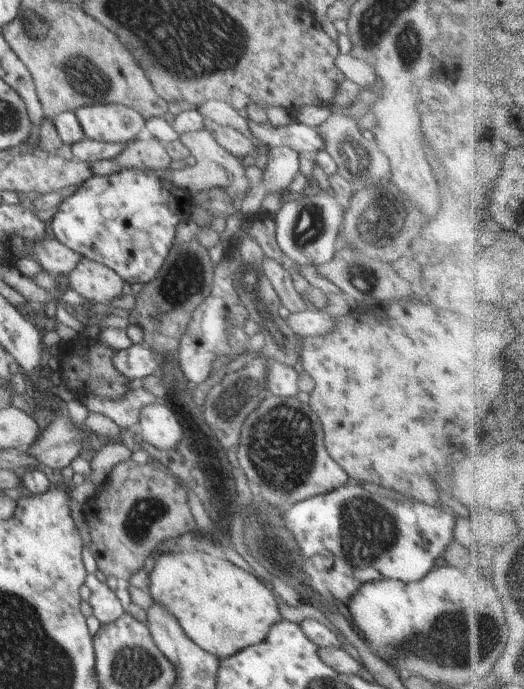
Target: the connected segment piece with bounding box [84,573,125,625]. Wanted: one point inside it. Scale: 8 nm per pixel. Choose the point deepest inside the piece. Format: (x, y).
(106, 606)

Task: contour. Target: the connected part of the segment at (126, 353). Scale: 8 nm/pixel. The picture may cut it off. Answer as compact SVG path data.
M133 344L126 350L117 350L112 358L114 368L130 379L140 379L150 374L158 374L161 367L159 358L149 348L141 344Z

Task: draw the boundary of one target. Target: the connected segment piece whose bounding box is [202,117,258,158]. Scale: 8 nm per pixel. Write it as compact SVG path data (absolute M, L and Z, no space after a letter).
M204 117L204 127L202 128L212 134L212 138L220 144L224 150L230 152L235 157L251 156L258 157L258 148L253 144L251 138L238 132L236 128L230 126L220 126L213 120Z

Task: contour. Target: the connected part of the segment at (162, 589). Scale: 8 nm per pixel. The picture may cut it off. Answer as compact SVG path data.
M169 552L162 553L150 573L150 588L153 602L164 606L180 624L188 638L202 650L220 659L234 656L237 652L260 644L268 636L270 628L283 618L275 594L252 574L246 574L228 559L222 559L206 552Z

